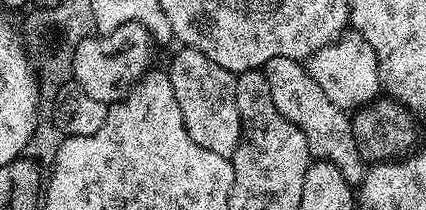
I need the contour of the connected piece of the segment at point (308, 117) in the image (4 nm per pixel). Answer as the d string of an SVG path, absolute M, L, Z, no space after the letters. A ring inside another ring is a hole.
M272 58L264 69L268 90L272 90L272 102L276 102L276 110L288 122L292 122L308 138L308 150L314 160L327 160L344 174L344 178L352 186L361 185L366 175L367 165L362 159L360 150L356 150L356 138L352 138L350 116L336 106L316 86L316 78L312 78L309 67L305 63L292 58Z

